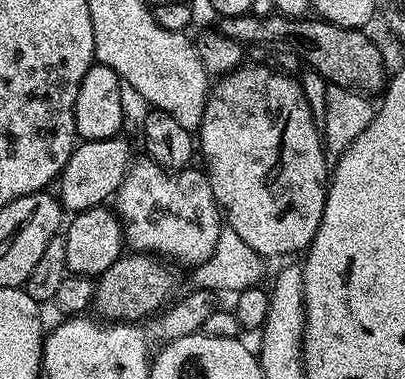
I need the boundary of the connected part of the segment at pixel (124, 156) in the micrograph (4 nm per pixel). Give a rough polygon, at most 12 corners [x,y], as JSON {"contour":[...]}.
{"contour":[[116,135],[82,140],[56,181],[77,214],[105,205],[132,163]]}

